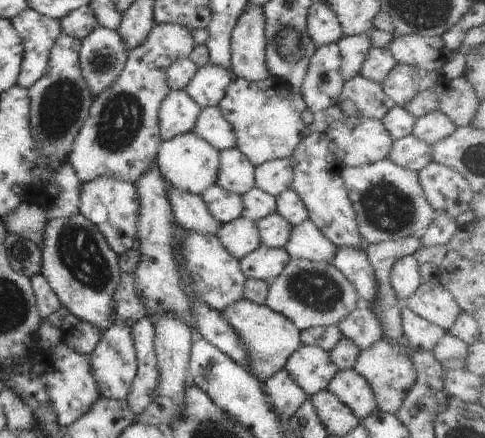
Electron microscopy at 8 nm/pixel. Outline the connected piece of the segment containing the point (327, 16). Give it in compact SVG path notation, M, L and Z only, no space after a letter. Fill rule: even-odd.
M314 2L308 9L306 32L316 48L343 37L337 14L325 2Z

